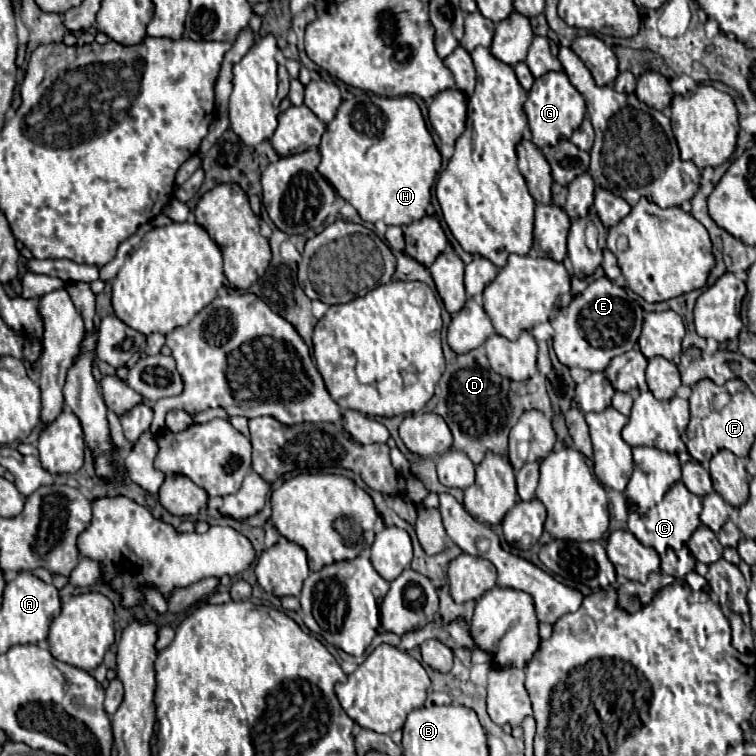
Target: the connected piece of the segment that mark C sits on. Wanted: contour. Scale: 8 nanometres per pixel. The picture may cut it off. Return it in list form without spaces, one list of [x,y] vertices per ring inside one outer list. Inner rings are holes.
[[[681,481],[675,483],[663,497],[663,501],[659,505],[655,505],[653,509],[645,511],[645,513],[629,513],[627,517],[627,525],[629,531],[647,547],[653,547],[661,556],[660,569],[663,573],[676,576],[679,571],[679,559],[677,550],[681,549],[689,537],[695,533],[695,529],[701,525],[699,513],[701,513],[701,497],[693,495]]]

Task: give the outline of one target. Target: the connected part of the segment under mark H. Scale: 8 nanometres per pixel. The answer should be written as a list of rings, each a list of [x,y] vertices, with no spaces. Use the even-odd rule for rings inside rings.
[[[353,91],[353,95],[341,103],[335,119],[327,123],[319,151],[323,157],[319,163],[319,173],[347,203],[359,211],[363,221],[409,225],[425,215],[425,209],[431,203],[431,187],[441,169],[441,155],[431,133],[427,131],[419,105],[411,97],[385,99],[363,91]]]

